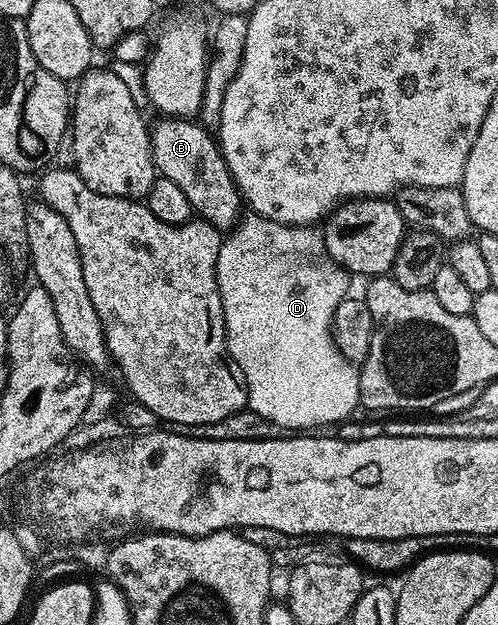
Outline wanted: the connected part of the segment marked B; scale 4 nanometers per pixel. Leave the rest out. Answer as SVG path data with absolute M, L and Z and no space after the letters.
M164 117L150 129L152 139L152 162L159 176L178 183L190 199L193 214L199 220L210 223L215 229L228 231L241 220L242 198L234 179L226 167L226 159L220 153L217 138L212 137L203 124L183 117Z

